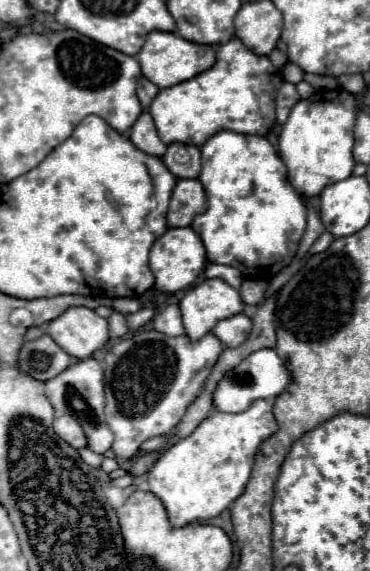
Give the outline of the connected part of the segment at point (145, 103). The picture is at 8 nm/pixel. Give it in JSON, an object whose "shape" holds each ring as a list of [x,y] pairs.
{"shape":[[[139,78],[139,84],[137,84],[137,96],[139,96],[141,106],[143,106],[145,110],[149,108],[149,104],[151,104],[151,100],[157,96],[157,92],[159,92],[159,88],[157,88],[153,82],[149,82],[147,78]]]}

